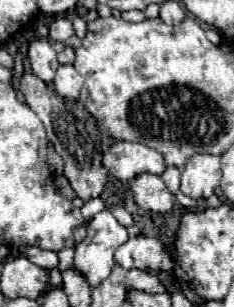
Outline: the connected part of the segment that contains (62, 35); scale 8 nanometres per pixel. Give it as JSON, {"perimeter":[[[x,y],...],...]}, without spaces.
{"perimeter":[[[57,18],[51,22],[51,26],[49,26],[49,40],[51,42],[55,42],[55,40],[65,42],[71,36],[73,36],[73,26],[67,18]]]}

